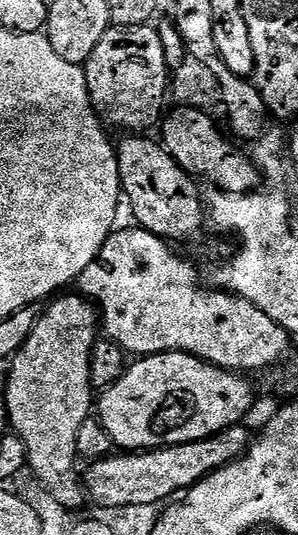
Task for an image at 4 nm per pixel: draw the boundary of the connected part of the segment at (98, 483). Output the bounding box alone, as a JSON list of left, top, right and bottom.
[86,423,254,511]

